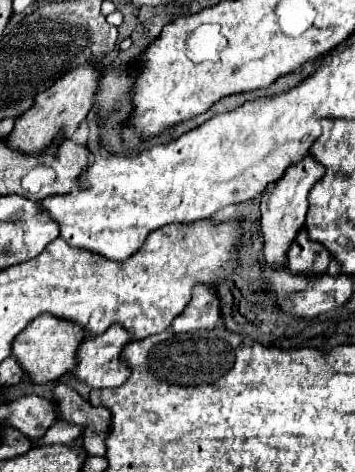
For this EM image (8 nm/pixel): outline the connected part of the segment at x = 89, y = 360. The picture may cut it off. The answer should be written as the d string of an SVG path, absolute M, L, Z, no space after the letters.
M110 325L102 335L86 337L78 349L76 379L90 387L118 387L130 377L130 367L122 365L122 349L134 341L122 325Z

